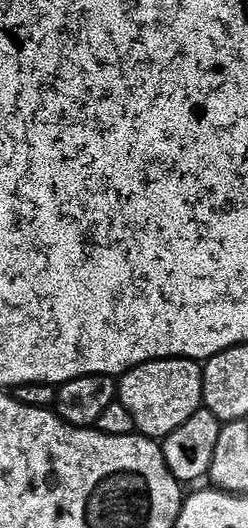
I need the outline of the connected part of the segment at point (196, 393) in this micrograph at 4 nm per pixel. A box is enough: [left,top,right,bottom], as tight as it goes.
[117,358,202,440]

